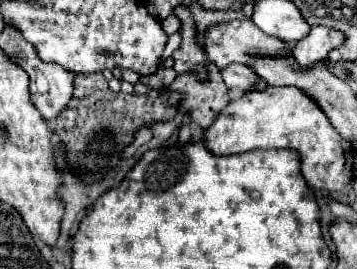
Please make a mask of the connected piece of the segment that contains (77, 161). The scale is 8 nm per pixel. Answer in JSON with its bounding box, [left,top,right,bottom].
[53,72,181,184]

